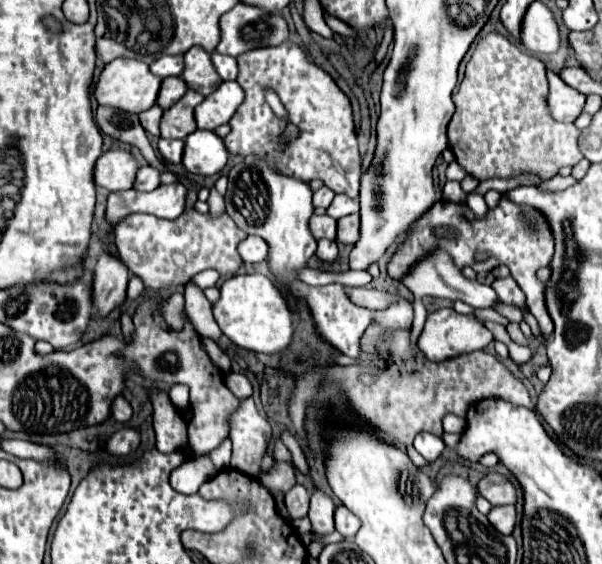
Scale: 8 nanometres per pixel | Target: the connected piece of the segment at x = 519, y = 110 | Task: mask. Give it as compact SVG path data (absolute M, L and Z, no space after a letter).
M493 31L479 39L475 53L471 55L463 81L453 95L455 113L447 125L449 149L453 149L455 161L467 171L467 175L485 181L485 179L511 179L523 173L535 175L539 179L551 179L561 167L577 165L583 155L579 153L579 129L575 125L565 125L555 121L547 109L547 77L545 65L535 55L523 53L515 43L505 35Z

